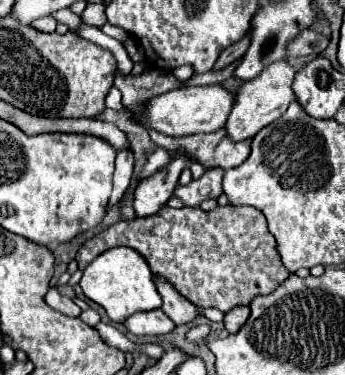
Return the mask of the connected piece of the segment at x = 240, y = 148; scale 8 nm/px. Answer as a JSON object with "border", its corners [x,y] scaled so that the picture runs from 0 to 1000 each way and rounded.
{"border":[[[632,344],[620,355],[574,355],[551,365],[487,365],[452,349],[429,355],[458,392],[475,392],[487,403],[522,403],[522,397],[545,403],[597,451],[609,445],[667,451],[707,435],[725,413],[725,381],[730,381],[730,371],[678,381],[672,371],[655,365],[655,344]]]}

